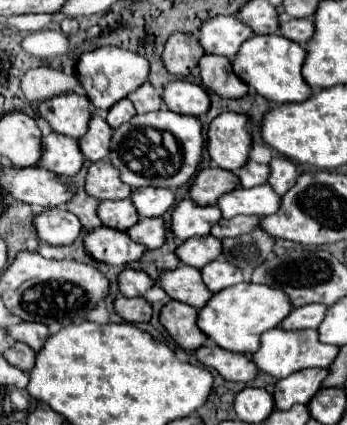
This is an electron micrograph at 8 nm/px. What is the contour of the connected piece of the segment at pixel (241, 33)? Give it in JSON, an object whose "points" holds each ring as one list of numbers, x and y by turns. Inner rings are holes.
{"points":[[215,16,201,26,199,42,207,54,235,58,239,46,253,36,253,30,235,16]]}

